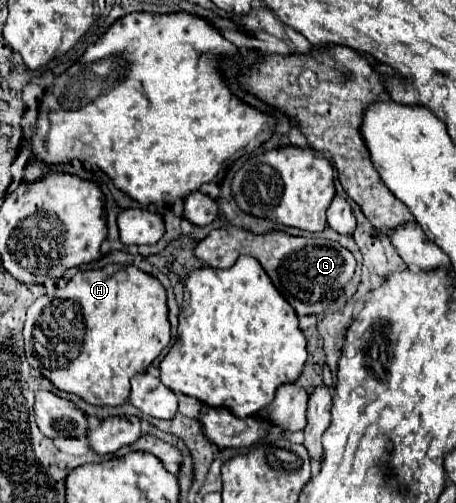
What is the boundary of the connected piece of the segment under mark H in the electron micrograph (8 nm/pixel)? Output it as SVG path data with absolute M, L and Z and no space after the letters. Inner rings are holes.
M106 265L104 269L78 271L68 281L64 297L50 299L44 295L26 311L24 351L30 365L40 369L58 389L76 393L92 405L122 405L130 395L130 403L142 413L172 419L178 411L174 391L152 373L140 373L168 343L166 289L154 275L144 273L136 265Z

